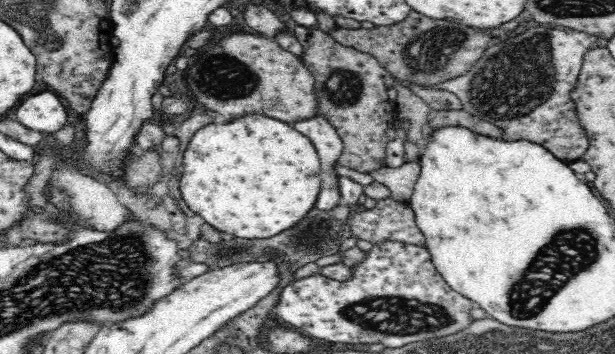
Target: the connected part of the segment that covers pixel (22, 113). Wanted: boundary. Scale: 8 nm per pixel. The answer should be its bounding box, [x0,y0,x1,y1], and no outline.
[16,89,68,135]

